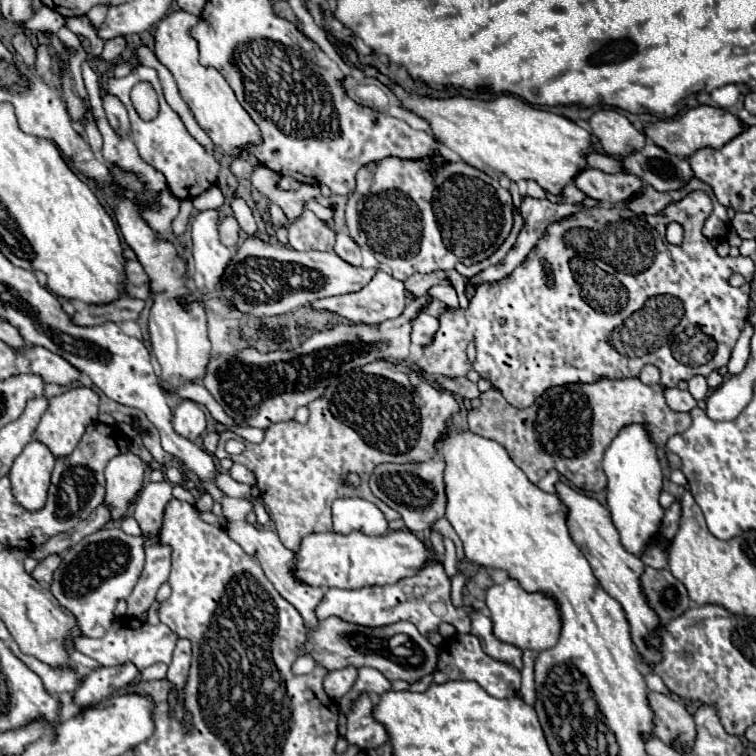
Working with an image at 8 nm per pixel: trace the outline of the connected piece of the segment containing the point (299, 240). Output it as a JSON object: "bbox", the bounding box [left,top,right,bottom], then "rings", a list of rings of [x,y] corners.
{"bbox":[289,209,335,251],"rings":[[[309,209],[289,225],[289,245],[297,251],[333,251],[335,231],[327,229]]]}

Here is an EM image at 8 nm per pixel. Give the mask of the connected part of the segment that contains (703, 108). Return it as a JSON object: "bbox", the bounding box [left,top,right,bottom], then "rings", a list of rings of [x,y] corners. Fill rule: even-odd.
{"bbox":[645,105,749,157],"rings":[[[699,105],[695,109],[689,109],[683,115],[677,115],[673,119],[657,121],[653,127],[645,129],[645,135],[655,141],[659,147],[663,147],[667,153],[679,155],[679,157],[691,157],[699,149],[721,149],[725,143],[741,135],[745,129],[749,129],[737,115],[733,115],[727,109],[721,107],[709,107],[709,105]]]}

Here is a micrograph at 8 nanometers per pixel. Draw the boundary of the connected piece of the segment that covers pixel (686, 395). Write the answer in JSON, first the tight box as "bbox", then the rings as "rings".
{"bbox":[665,389,697,413],"rings":[[[665,389],[665,399],[667,399],[667,405],[679,413],[691,413],[697,407],[697,401],[691,397],[689,391]]]}

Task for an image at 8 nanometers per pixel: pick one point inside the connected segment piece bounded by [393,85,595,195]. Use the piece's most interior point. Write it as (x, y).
(505, 136)

